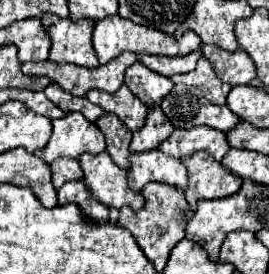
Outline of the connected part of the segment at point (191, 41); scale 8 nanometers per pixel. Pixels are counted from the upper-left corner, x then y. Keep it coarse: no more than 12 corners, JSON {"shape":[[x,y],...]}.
{"shape":[[121,16],[97,20],[93,48],[101,64],[123,52],[185,56],[201,48]]}

